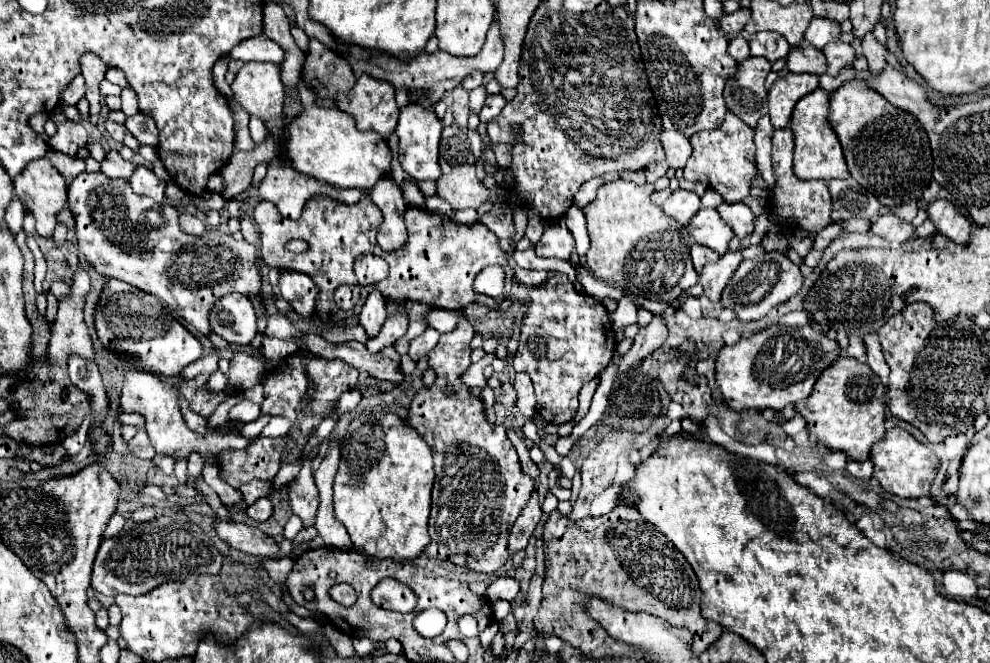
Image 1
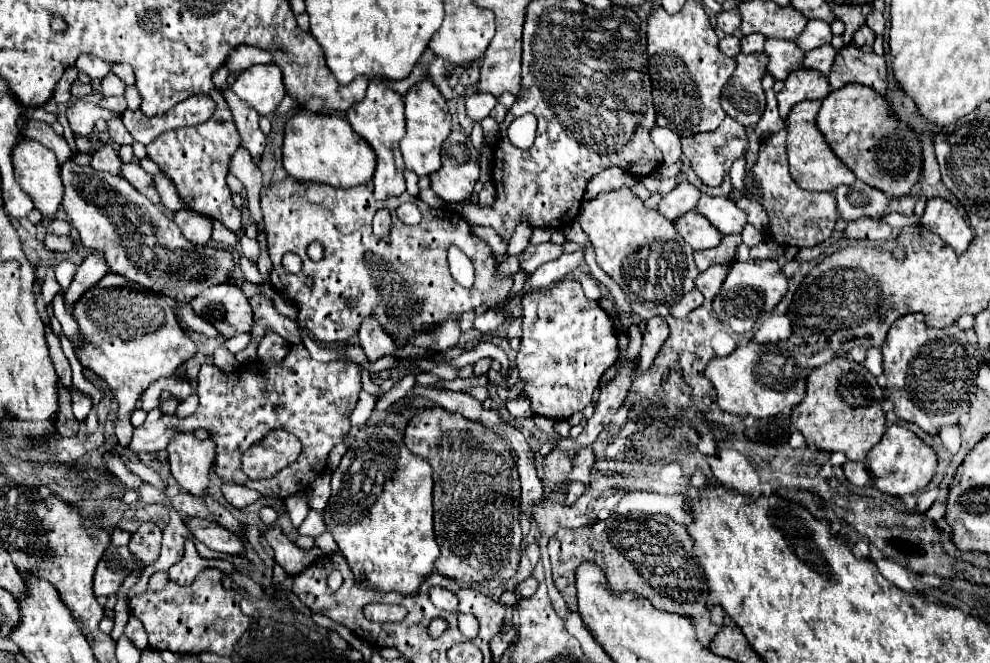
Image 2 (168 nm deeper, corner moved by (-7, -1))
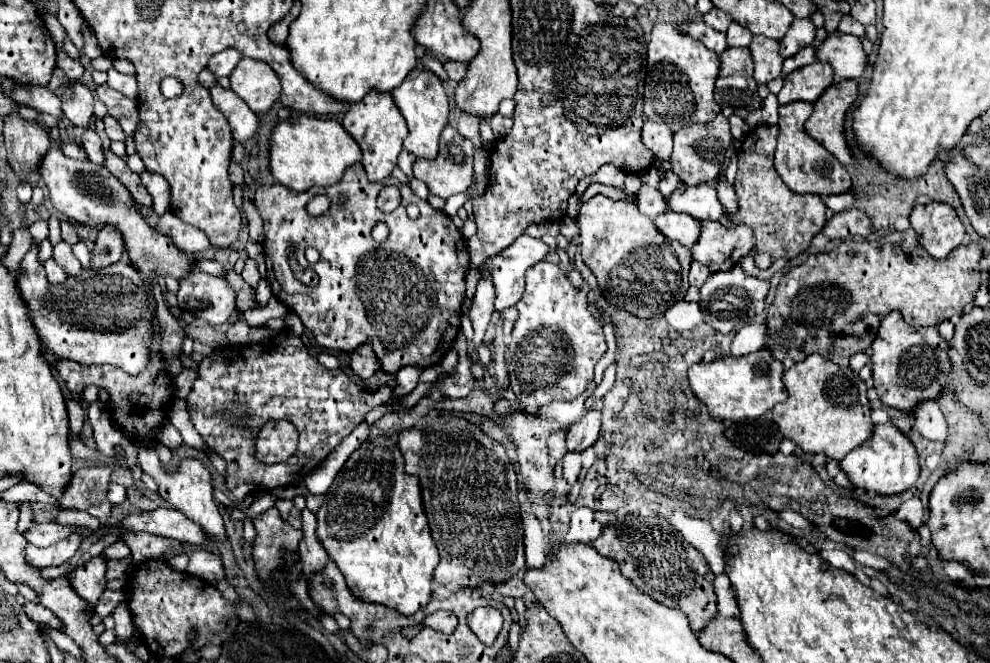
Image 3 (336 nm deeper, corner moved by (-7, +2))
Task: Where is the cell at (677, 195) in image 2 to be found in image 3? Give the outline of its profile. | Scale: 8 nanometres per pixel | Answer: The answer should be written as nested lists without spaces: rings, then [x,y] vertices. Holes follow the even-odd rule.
[[[643,184],[639,188],[639,192],[635,194],[635,204],[637,204],[639,212],[649,216],[649,218],[655,218],[657,214],[663,214],[667,210],[665,198],[659,194],[659,190],[651,188],[647,184]]]

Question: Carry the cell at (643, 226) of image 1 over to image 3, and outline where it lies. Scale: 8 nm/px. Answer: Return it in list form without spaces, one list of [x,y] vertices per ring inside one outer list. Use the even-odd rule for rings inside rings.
[[[603,194],[593,196],[579,210],[579,230],[583,262],[595,274],[597,284],[611,306],[627,310],[637,318],[655,318],[683,300],[689,288],[687,272],[691,250],[657,234],[653,220],[645,218],[633,202],[611,200]]]

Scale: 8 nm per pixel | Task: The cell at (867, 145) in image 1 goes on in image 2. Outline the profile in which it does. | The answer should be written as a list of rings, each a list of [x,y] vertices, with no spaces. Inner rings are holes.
[[[851,83],[831,91],[823,99],[817,125],[827,137],[831,149],[857,175],[857,179],[883,191],[887,197],[909,195],[911,187],[921,179],[923,149],[919,133],[909,123],[901,121],[891,103],[877,91]]]

